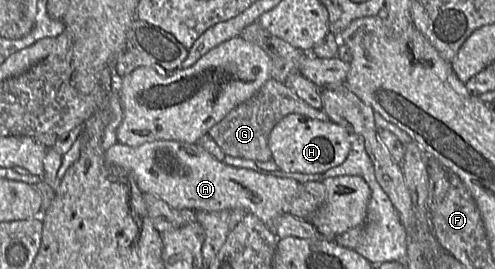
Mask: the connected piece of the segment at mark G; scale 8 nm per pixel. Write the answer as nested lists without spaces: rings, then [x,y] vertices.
[[[273,78],[267,80],[262,87],[247,101],[236,106],[221,121],[208,131],[225,155],[255,162],[268,161],[272,158],[268,146],[268,138],[275,125],[288,114],[300,114],[306,117],[329,121],[322,109],[315,109],[298,97],[289,87]]]

